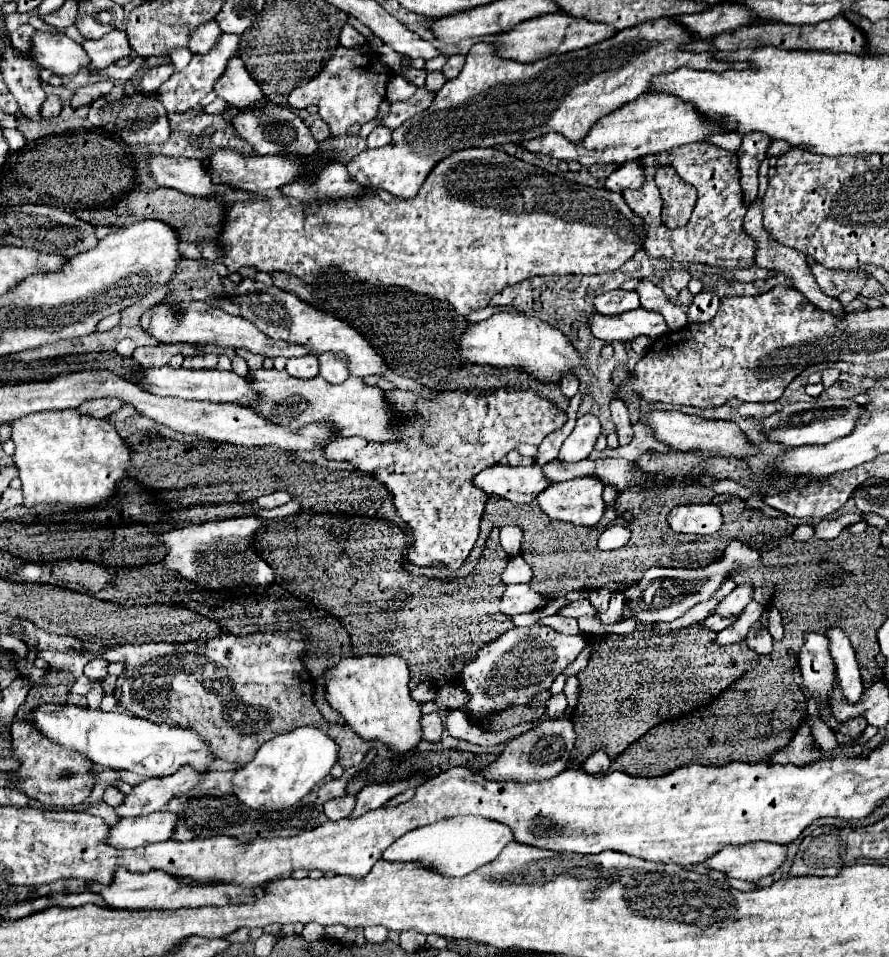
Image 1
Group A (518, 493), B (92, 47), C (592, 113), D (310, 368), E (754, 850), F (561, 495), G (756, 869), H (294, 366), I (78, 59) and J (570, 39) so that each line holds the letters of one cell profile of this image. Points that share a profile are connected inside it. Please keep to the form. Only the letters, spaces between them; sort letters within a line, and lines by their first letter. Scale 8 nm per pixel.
A
B
C
D H
E G
F
I
J

